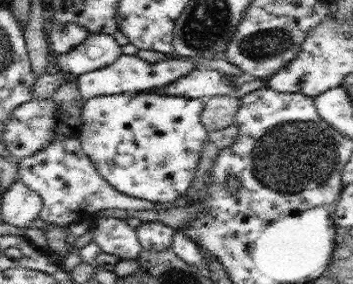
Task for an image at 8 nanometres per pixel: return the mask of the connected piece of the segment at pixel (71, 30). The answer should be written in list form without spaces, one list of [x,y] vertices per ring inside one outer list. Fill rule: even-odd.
[[[46,22],[46,35],[52,54],[67,54],[90,35],[90,31],[79,23]]]

